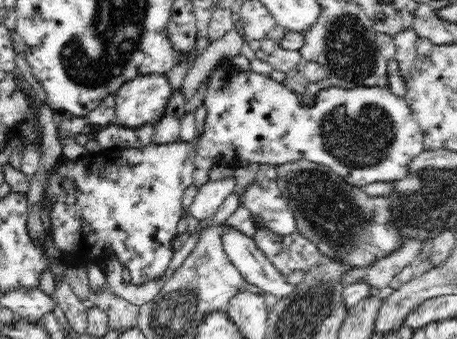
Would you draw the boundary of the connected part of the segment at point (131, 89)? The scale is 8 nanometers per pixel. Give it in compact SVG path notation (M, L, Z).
M165 73L142 75L125 82L113 95L113 124L138 129L160 121L172 94L173 89Z

